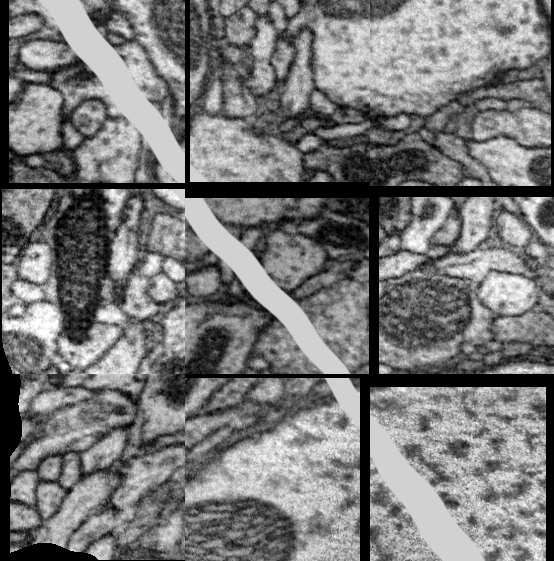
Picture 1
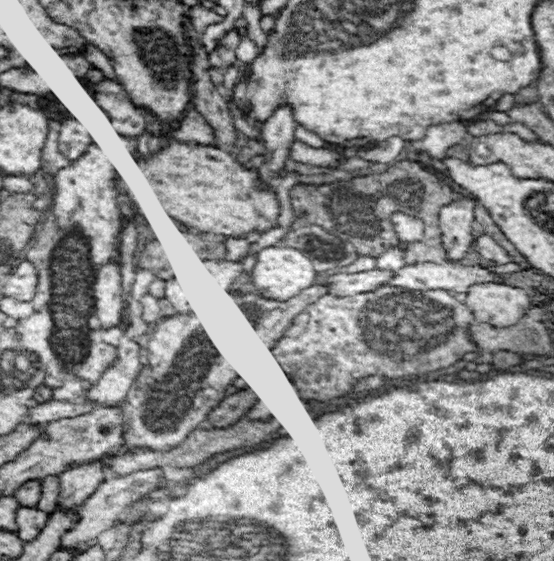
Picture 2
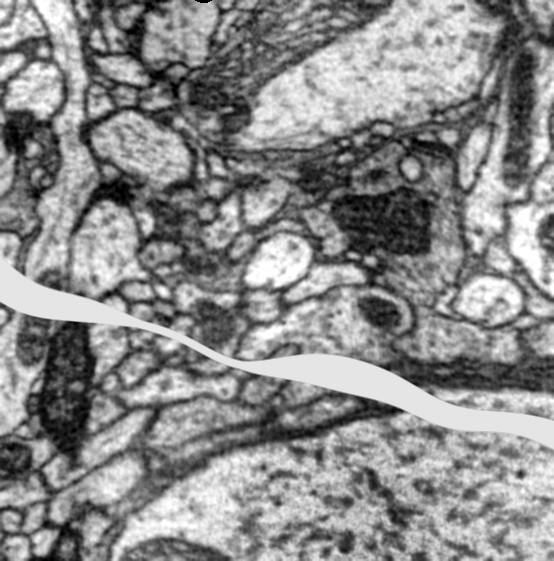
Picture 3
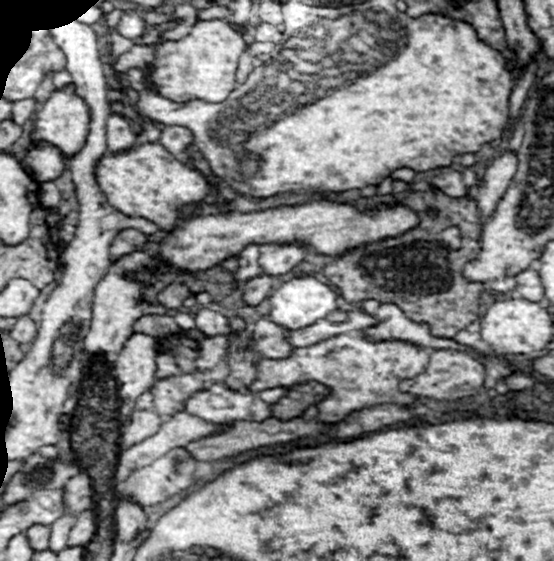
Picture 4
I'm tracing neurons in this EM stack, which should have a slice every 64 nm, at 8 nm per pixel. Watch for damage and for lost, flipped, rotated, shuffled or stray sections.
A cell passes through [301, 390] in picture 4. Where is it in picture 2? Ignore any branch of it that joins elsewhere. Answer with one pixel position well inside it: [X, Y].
[236, 406]

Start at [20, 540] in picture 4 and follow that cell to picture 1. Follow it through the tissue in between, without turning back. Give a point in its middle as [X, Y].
[24, 489]

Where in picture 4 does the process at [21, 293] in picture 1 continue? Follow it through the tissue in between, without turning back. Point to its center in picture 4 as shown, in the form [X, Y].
[25, 331]

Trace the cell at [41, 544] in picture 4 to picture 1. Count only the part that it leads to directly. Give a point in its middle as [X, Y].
[50, 469]

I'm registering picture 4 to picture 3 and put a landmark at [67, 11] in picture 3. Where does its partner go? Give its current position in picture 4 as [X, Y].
[89, 49]

